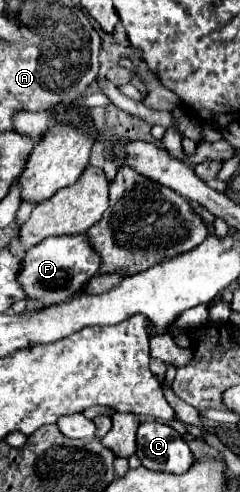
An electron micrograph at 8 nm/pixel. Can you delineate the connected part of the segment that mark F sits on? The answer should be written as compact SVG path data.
M86 234L46 238L44 242L26 250L16 280L22 286L28 300L50 306L66 302L76 292L84 290L84 286L98 272L98 268L100 268L100 256L90 248Z

